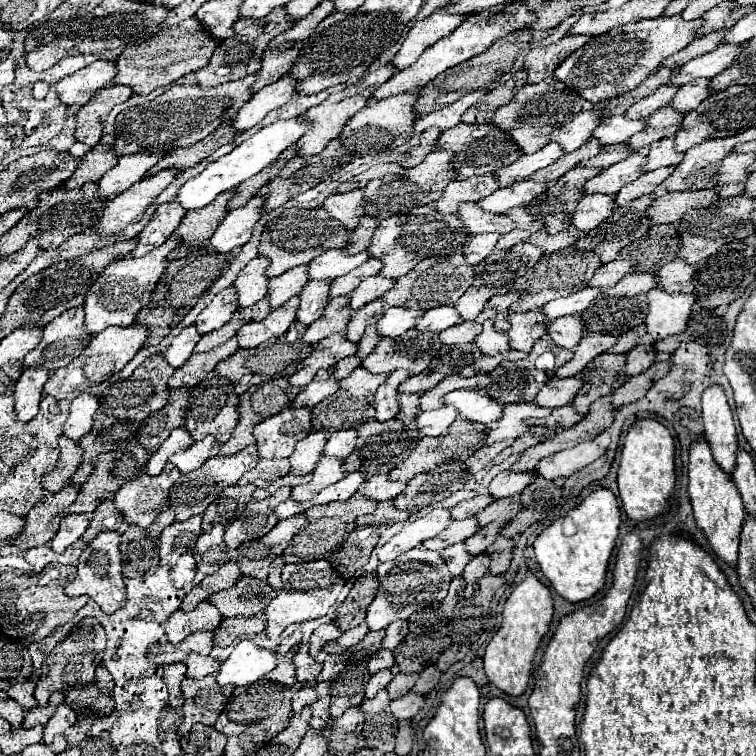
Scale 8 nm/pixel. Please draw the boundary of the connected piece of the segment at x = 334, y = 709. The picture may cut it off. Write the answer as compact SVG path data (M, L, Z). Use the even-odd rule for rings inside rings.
M368 632L364 636L364 640L360 640L358 644L350 646L348 650L340 652L340 654L328 654L326 660L324 660L324 666L322 666L322 672L320 672L320 680L328 680L330 682L330 716L332 718L338 718L344 714L344 710L348 708L356 708L362 700L364 700L364 688L366 686L352 686L352 672L358 668L362 672L368 674L368 678L382 670L382 668L392 668L394 666L394 656L390 650L384 650L384 648L378 648L376 650L376 632Z

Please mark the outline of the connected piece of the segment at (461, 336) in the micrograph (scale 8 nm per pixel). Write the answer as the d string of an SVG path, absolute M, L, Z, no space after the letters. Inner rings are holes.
M488 306L488 308L482 310L482 314L480 314L476 320L472 320L472 322L462 322L462 324L456 324L456 326L452 326L452 328L442 330L442 332L438 334L438 340L440 340L442 344L468 344L468 342L472 342L474 336L482 330L482 322L484 322L484 320L490 320L490 318L494 318L494 316L496 316L496 310Z

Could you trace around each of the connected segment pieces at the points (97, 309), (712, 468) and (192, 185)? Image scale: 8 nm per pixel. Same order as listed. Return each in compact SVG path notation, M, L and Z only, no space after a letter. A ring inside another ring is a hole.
M168 238L160 248L130 260L116 260L104 268L96 276L96 280L90 284L86 298L84 298L84 328L90 334L98 334L108 326L130 326L134 322L134 314L144 308L150 300L150 292L154 290L156 282L160 280L164 268L166 268L166 256L170 250L174 250L180 244L176 238Z
M698 436L690 444L690 464L688 464L688 494L694 508L694 518L698 528L710 540L714 552L726 560L730 566L736 566L738 558L738 542L740 542L740 528L744 522L744 504L740 500L740 492L734 480L714 462L712 452L704 436Z
M302 116L292 118L292 120L278 120L274 124L268 124L268 126L260 128L254 136L250 136L248 140L244 140L242 144L238 144L232 152L228 152L228 154L220 156L218 160L210 162L200 174L196 174L190 180L186 180L178 188L178 192L174 196L174 202L180 204L186 210L196 210L196 208L202 208L202 206L210 204L218 194L232 190L238 182L242 182L242 180L254 176L254 174L258 174L264 166L268 166L270 162L274 162L278 158L278 154L284 152L288 146L292 146L306 130L308 130L308 126L302 120Z

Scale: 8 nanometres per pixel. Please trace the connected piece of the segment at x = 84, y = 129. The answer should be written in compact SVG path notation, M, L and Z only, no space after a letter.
M110 86L110 88L100 90L96 96L92 96L92 100L88 100L88 104L84 104L76 112L74 138L88 146L96 146L102 136L102 122L106 114L116 104L122 104L130 96L132 96L132 90L126 86Z

